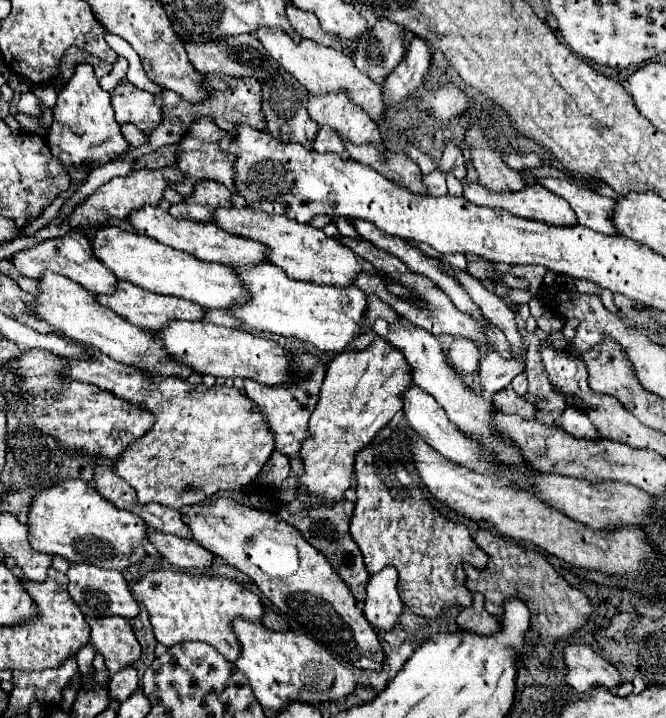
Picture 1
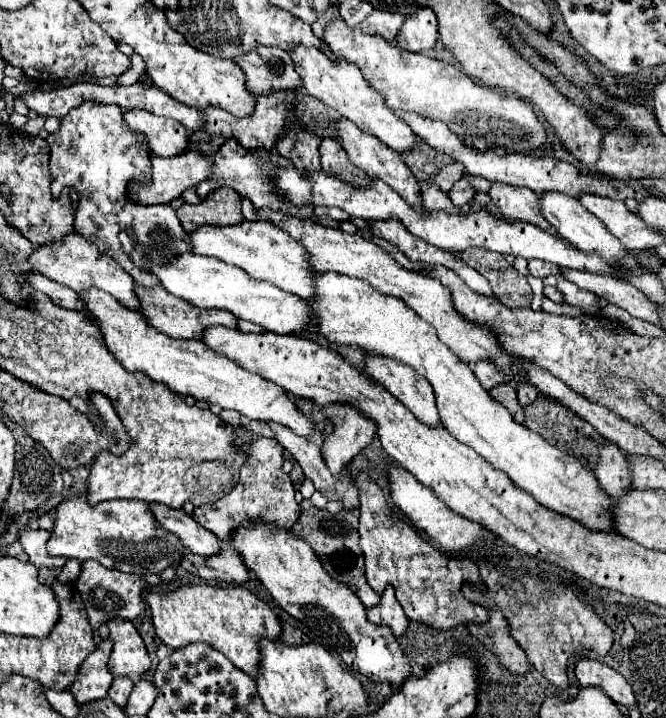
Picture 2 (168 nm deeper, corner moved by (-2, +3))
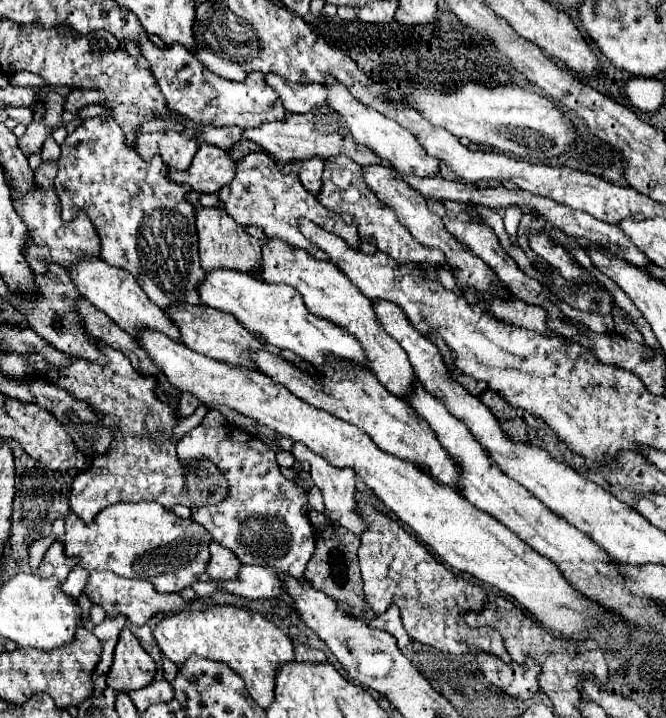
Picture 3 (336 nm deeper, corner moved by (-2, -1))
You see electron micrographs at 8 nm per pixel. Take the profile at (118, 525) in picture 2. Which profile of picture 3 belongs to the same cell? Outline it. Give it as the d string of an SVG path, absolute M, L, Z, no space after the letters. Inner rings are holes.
M116 503L106 507L96 515L92 523L84 523L76 515L66 519L66 535L64 535L64 549L68 557L78 557L78 565L88 571L112 571L120 577L134 577L144 579L154 585L156 591L174 591L180 593L192 587L198 581L198 575L206 571L210 561L208 545L212 535L192 519L180 519L172 511L162 509L156 503Z

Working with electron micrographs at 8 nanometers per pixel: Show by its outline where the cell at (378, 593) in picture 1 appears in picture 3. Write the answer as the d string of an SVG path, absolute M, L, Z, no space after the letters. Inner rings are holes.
M392 605L386 613L382 613L382 615L374 617L368 625L370 625L370 627L374 627L374 629L382 629L382 631L390 633L392 637L396 637L396 641L398 641L398 647L400 647L400 649L404 649L404 647L410 643L410 637L408 637L408 633L406 633L406 629L402 627L400 611L396 609L396 605Z

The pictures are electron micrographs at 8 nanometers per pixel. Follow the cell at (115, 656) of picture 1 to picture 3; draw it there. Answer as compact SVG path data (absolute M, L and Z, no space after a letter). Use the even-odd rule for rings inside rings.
M126 627L120 633L120 641L114 651L114 663L106 677L108 687L116 693L130 693L150 685L154 681L154 673L154 659L140 647L138 639Z

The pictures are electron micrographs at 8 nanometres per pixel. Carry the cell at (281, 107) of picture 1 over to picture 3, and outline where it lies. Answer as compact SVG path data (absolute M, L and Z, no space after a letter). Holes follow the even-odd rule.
M312 157L308 161L301 162L290 161L281 168L284 175L296 173L302 185L314 195L318 195L322 189L322 171L324 171L324 161L320 161L320 157Z

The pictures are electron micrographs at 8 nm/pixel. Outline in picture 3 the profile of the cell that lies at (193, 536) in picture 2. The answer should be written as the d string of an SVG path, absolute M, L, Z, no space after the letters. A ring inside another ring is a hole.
M218 545L218 549L212 549L212 559L208 563L208 575L212 579L234 579L240 571L240 561L236 559L236 555L228 549L224 549L222 545Z

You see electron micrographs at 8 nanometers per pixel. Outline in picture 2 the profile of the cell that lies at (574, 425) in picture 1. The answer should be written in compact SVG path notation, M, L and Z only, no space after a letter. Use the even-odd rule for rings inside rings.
M604 441L598 445L598 463L594 475L600 487L610 495L618 497L624 489L630 487L628 481L628 465L624 465L624 455L616 443Z

